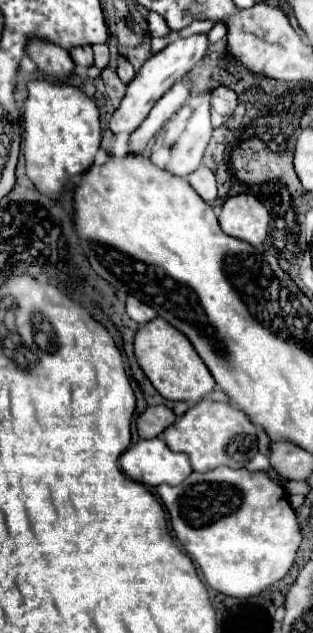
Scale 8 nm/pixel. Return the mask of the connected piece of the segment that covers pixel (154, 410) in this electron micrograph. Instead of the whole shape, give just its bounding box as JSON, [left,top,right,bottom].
[137,405,177,439]

